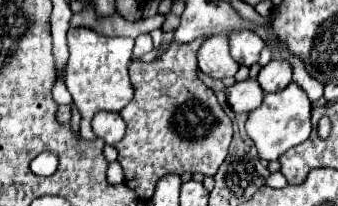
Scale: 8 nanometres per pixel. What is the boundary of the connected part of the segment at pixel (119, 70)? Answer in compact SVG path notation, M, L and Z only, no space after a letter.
M71 27L67 33L69 43L69 63L65 69L65 85L73 95L73 103L81 113L81 137L95 139L91 129L91 119L97 111L115 111L119 113L131 99L133 87L129 81L129 63L131 63L131 37L103 37L87 27Z

